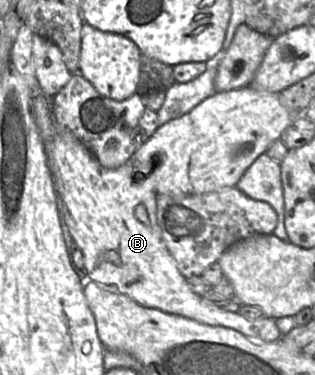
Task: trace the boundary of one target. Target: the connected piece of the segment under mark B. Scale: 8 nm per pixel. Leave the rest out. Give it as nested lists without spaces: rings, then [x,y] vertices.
[[[56,127],[51,143],[47,146],[47,162],[53,177],[55,189],[60,199],[64,220],[68,230],[84,256],[84,270],[88,279],[99,285],[115,287],[117,291],[141,306],[158,309],[166,313],[183,316],[210,326],[234,329],[248,338],[263,343],[281,339],[281,333],[272,318],[263,316],[248,320],[238,313],[226,311],[192,291],[177,264],[169,253],[157,222],[157,194],[152,184],[148,184],[148,174],[141,177],[129,161],[108,169],[99,164],[90,151],[73,135]]]

